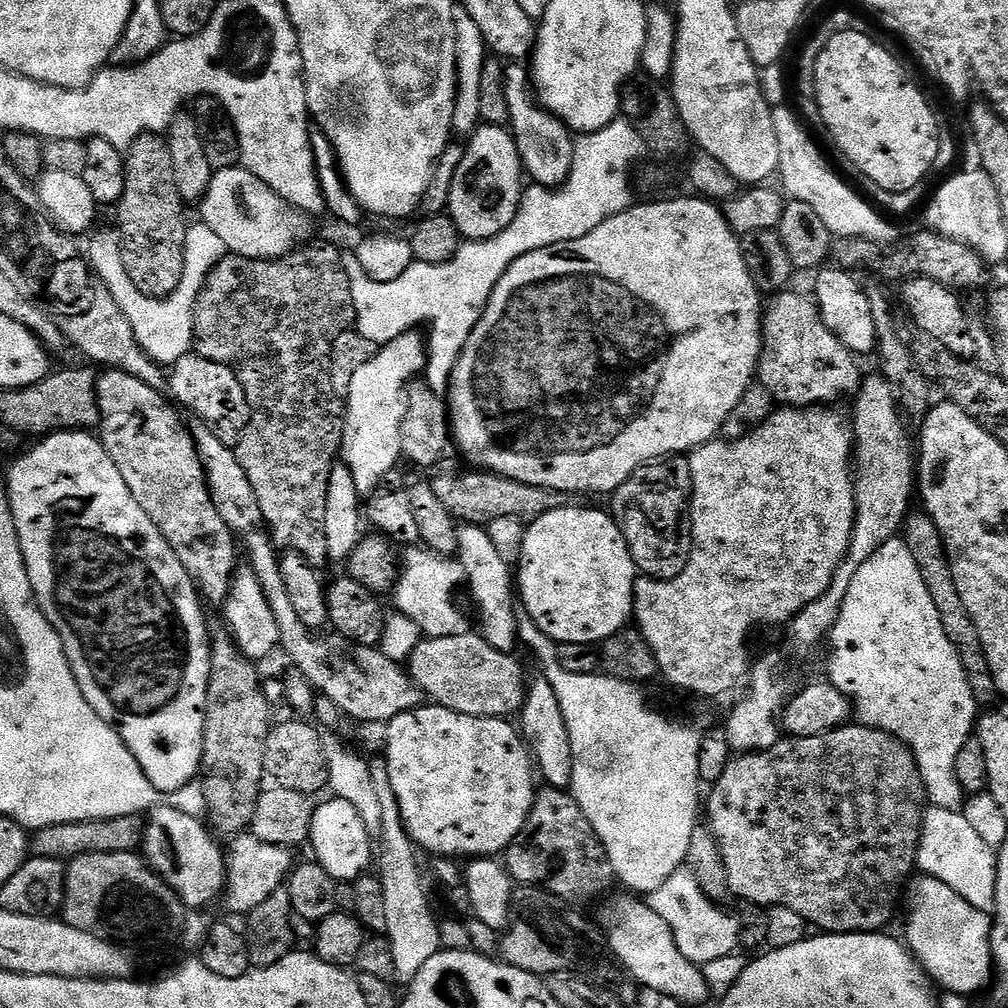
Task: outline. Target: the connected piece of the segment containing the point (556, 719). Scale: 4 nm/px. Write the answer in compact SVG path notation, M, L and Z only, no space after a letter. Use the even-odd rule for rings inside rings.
M539 678L527 685L524 704L518 713L518 727L528 745L535 767L544 775L543 783L550 788L567 789L572 782L572 746L570 730L558 694L547 678Z

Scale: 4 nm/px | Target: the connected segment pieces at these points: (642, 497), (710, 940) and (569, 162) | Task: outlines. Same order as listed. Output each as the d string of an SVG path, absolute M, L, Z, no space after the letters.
M662 456L658 460L651 460L643 464L622 486L618 486L611 493L612 508L610 515L616 521L618 530L626 542L636 564L637 573L653 580L673 580L686 570L686 562L690 562L692 553L692 475L688 465L688 456Z
M681 866L662 886L647 893L649 906L670 926L674 942L690 962L703 966L716 958L725 958L741 947L740 922L735 915L723 912L721 905L703 893L694 874Z
M512 66L506 72L506 102L510 106L510 131L516 139L521 165L529 177L543 188L558 188L568 180L574 166L574 150L576 140L573 133L559 120L553 112L549 112L538 99L531 87L519 88L520 79L525 79L526 72L520 66Z

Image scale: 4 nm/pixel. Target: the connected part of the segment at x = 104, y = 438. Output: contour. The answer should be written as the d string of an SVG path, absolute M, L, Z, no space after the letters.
M117 368L101 371L96 379L96 393L100 407L98 439L110 454L114 466L118 466L118 474L122 474L122 482L130 486L130 494L138 501L138 506L150 514L154 526L166 538L166 542L176 549L182 566L191 574L192 581L205 601L223 605L232 589L232 577L238 567L238 541L232 535L230 526L222 522L222 514L214 506L214 498L208 489L208 479L196 449L189 425L184 425L180 417L181 409L165 393L152 388L146 382L134 378Z

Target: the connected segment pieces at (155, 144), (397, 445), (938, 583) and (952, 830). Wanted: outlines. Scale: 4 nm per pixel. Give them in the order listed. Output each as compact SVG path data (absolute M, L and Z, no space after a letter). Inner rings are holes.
M159 133L141 135L126 150L124 173L126 186L115 212L126 274L147 296L169 296L184 273L190 220L184 217L186 205L182 194L178 194L167 139Z
M413 330L394 338L379 350L350 378L344 409L342 462L354 474L354 486L367 498L402 460L402 424L406 416L408 386L425 371L428 363L426 340Z
M912 510L909 511L908 519L904 522L902 538L910 554L914 554L914 562L918 562L922 582L926 582L926 590L930 593L930 598L934 598L934 610L938 610L938 618L942 618L942 630L946 630L946 638L950 638L950 642L956 648L958 658L962 662L962 670L966 674L966 682L970 682L970 690L974 694L977 705L995 705L998 693L994 674L986 662L986 650L982 650L982 638L978 638L978 626L974 626L974 618L970 618L965 604L962 603L962 597L958 595L958 586L954 586L954 574L950 570L948 551L944 549L944 539L938 526L934 526L927 512Z
M929 805L925 809L917 852L919 871L945 882L975 909L987 913L996 907L997 855L964 815L942 806Z

